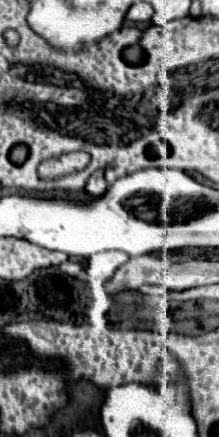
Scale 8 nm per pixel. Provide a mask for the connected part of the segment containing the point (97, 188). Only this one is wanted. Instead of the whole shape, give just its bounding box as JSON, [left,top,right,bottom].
[86,173,108,197]

